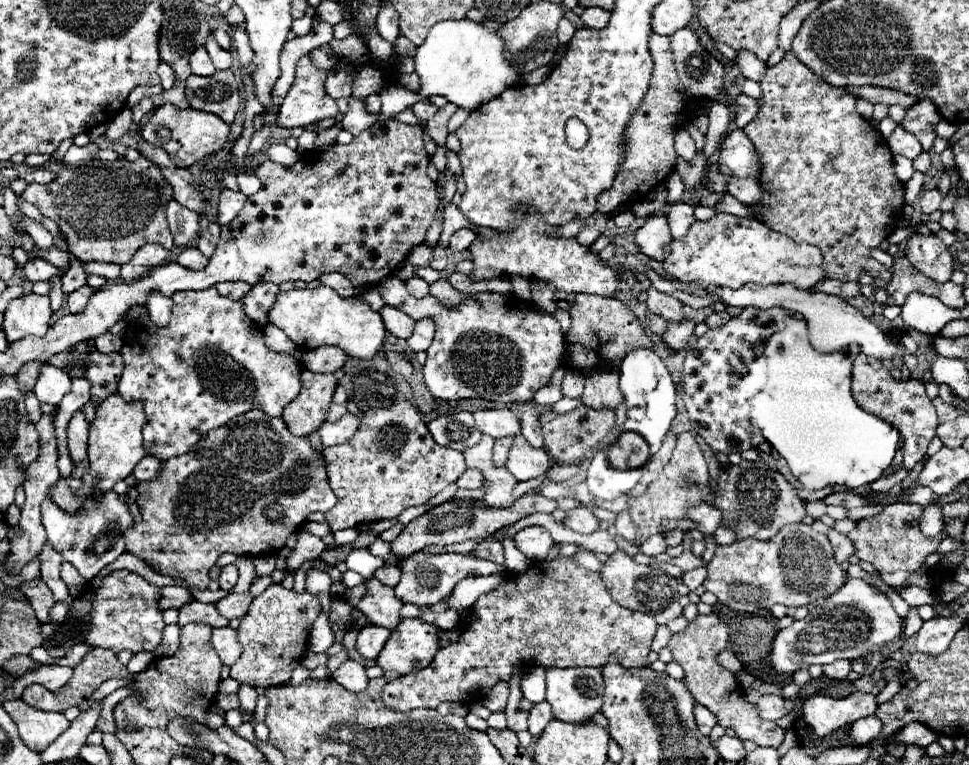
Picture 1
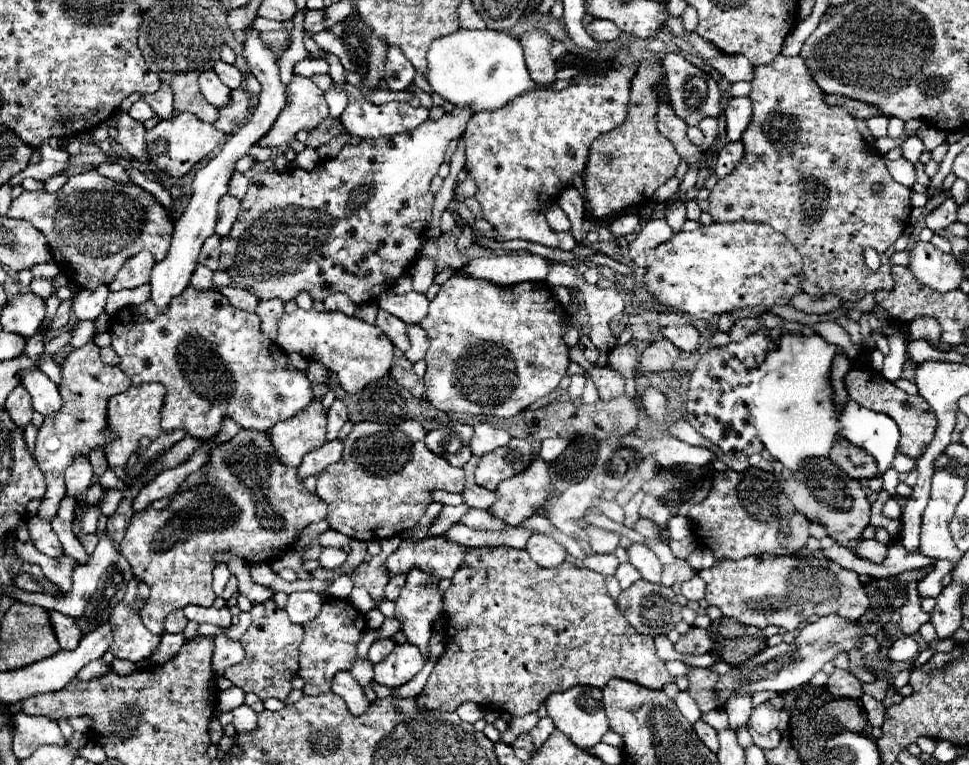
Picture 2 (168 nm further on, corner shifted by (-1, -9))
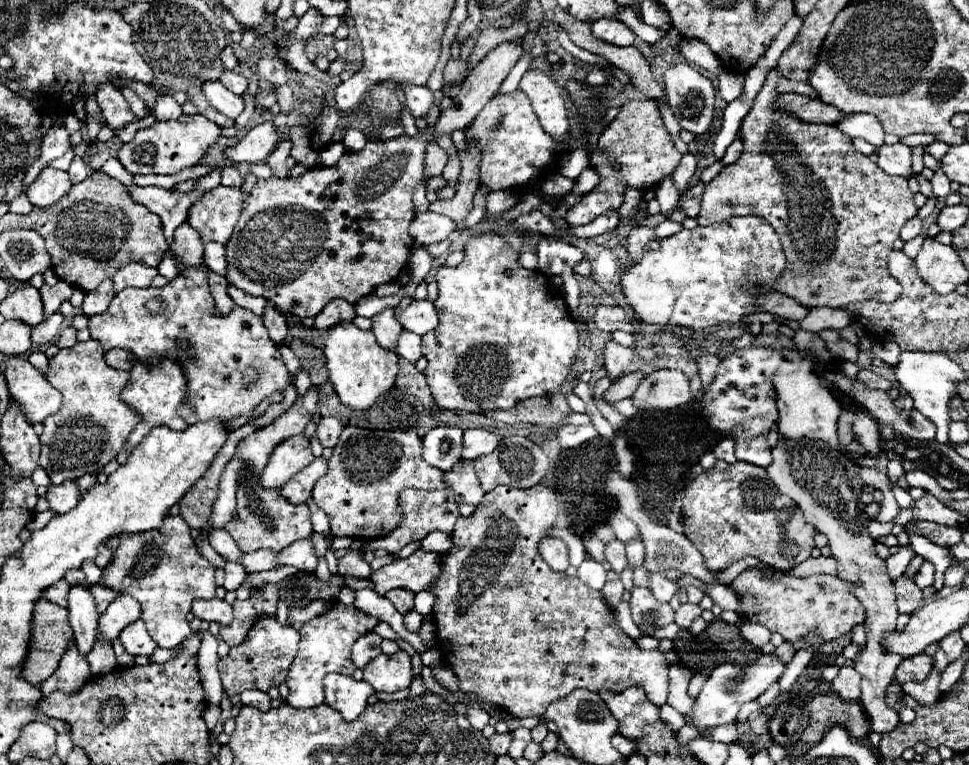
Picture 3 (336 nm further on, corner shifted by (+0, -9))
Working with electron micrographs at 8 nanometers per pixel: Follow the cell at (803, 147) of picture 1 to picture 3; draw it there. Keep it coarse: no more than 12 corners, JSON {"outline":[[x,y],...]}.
{"outline":[[774,107],[706,183],[706,227],[758,215],[804,307],[896,301],[886,259],[918,213],[834,125]]}

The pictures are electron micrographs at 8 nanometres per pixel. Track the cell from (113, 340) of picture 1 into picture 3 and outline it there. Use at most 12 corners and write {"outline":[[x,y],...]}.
{"outline":[[112,349],[106,361],[114,369],[130,371],[136,357],[126,349]]}

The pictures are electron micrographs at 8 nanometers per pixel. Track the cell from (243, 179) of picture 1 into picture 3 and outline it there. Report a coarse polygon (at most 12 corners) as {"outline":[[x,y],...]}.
{"outline":[[234,165],[222,169],[224,187],[240,187],[242,175]]}

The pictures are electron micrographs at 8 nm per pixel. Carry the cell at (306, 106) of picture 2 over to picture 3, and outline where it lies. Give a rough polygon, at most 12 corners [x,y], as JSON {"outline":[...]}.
{"outline":[[272,123],[250,129],[224,155],[234,163],[264,163],[278,143]]}

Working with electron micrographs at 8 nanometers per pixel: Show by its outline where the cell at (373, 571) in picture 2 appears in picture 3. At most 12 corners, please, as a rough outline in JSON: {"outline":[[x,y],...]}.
{"outline":[[352,547],[340,561],[340,575],[368,579],[372,569]]}

